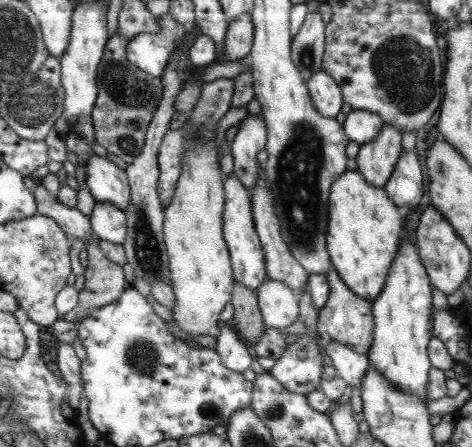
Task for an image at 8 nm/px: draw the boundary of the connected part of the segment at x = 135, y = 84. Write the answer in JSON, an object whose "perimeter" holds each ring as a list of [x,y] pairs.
{"perimeter":[[[115,32],[107,40],[98,68],[97,95],[94,108],[96,143],[115,154],[126,164],[132,164],[143,151],[147,130],[163,99],[163,80],[153,77],[132,64],[127,56],[128,38]]]}

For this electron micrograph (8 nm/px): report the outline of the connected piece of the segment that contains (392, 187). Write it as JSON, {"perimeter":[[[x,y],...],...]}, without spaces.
{"perimeter":[[[410,150],[400,155],[395,172],[388,179],[385,189],[399,208],[408,211],[419,204],[424,194],[424,174],[417,150]]]}

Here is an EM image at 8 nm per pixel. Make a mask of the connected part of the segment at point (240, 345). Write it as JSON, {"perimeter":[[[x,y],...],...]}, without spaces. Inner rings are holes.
{"perimeter":[[[230,323],[222,324],[218,337],[214,350],[223,363],[234,372],[250,375],[252,354],[244,341],[239,338],[238,332],[231,328]]]}

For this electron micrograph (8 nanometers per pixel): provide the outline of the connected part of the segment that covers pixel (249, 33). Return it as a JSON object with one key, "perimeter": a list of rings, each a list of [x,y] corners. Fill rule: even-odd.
{"perimeter":[[[248,14],[234,17],[229,22],[226,33],[225,48],[227,49],[228,60],[247,59],[253,44],[254,26],[252,18]]]}

